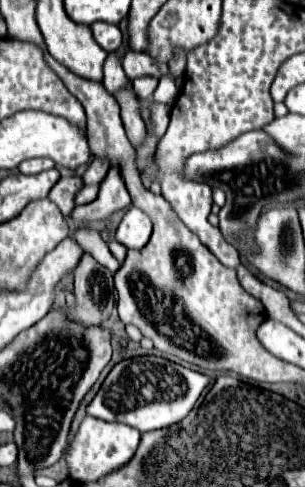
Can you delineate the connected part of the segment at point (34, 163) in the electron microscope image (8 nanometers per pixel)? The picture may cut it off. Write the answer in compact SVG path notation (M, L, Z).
M31 158L31 160L25 160L25 162L21 162L21 166L19 166L19 170L23 172L23 174L39 174L39 172L43 172L43 170L49 170L49 168L53 168L55 164L53 164L53 160L51 158Z

